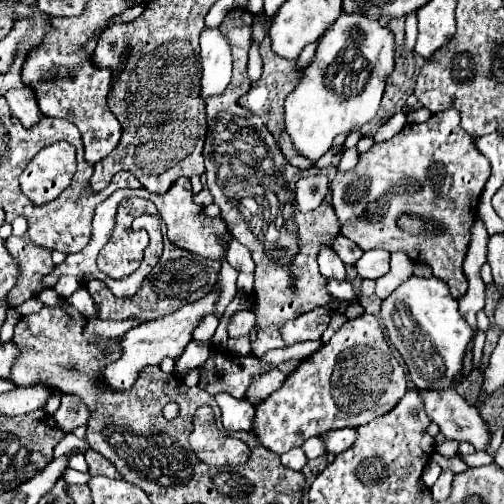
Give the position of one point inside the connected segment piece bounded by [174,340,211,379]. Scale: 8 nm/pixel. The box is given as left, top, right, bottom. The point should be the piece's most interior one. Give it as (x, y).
(196, 353)

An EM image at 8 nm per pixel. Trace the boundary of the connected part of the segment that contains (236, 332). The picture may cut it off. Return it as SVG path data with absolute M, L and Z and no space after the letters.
M248 308L248 310L240 310L236 312L230 322L228 322L228 336L230 338L242 338L242 336L248 336L248 332L254 328L256 324L256 316L254 312Z

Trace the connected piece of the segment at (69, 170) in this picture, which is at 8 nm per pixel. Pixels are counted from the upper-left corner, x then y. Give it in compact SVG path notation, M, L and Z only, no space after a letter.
M68 142L42 148L20 176L22 192L34 204L46 204L60 196L76 172L76 150Z

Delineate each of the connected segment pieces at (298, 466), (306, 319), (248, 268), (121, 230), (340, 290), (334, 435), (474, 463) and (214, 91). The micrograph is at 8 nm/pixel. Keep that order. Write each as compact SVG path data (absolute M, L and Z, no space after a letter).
M300 448L298 450L288 450L286 454L280 454L280 460L290 470L302 470L302 466L308 462L306 456L304 456L304 452Z
M320 306L310 310L308 314L302 314L282 326L282 338L286 346L292 346L296 342L304 340L320 340L324 330L328 328L330 320L330 306Z
M238 240L230 242L230 250L228 250L226 258L228 258L230 266L234 266L238 272L254 272L254 262L250 258L250 252Z
M128 198L118 208L112 238L98 254L98 268L114 280L126 278L142 262L142 252L148 244L148 238L138 238L130 224L136 216L148 214L146 210L156 210L156 206L142 198Z
M328 280L328 290L338 300L352 300L356 296L356 290L348 280Z
M354 428L330 430L330 434L320 434L320 438L326 446L326 454L338 454L352 446L352 442L356 440L356 430Z
M475 451L470 455L459 453L458 456L471 468L484 466L494 461L493 456L486 451Z
M204 28L200 36L200 64L202 64L202 78L200 78L200 100L206 102L210 96L222 94L232 78L232 56L228 40L222 36L220 30Z

